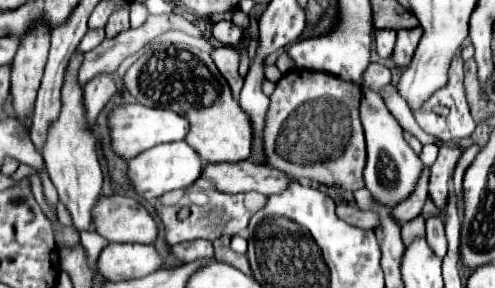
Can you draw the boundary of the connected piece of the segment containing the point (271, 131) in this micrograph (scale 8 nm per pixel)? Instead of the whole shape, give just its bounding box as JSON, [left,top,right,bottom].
[265,68,365,192]

